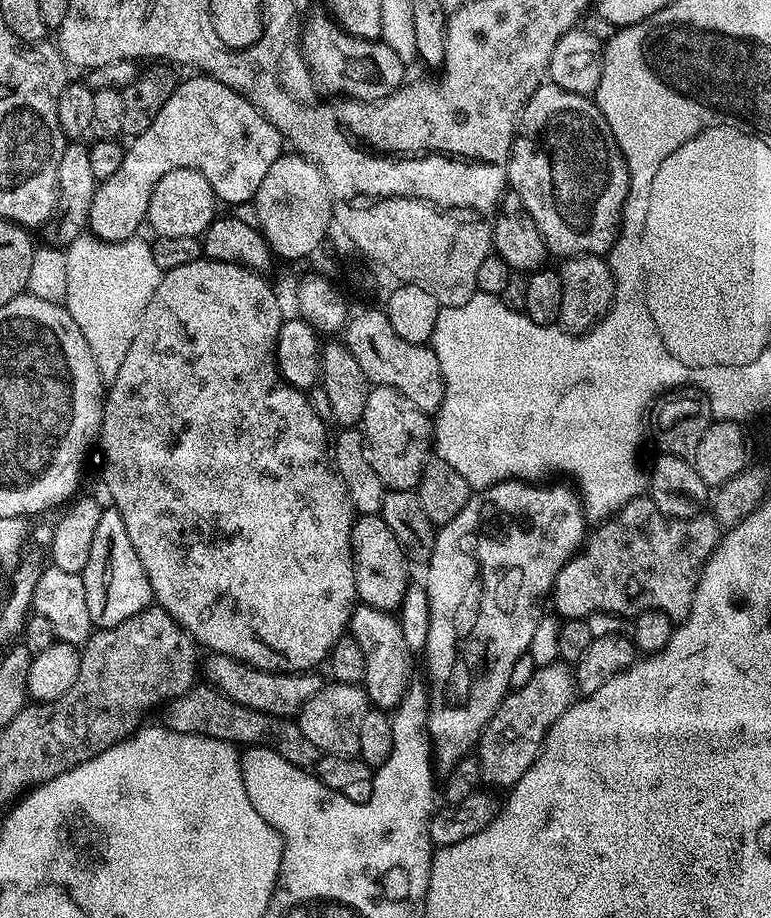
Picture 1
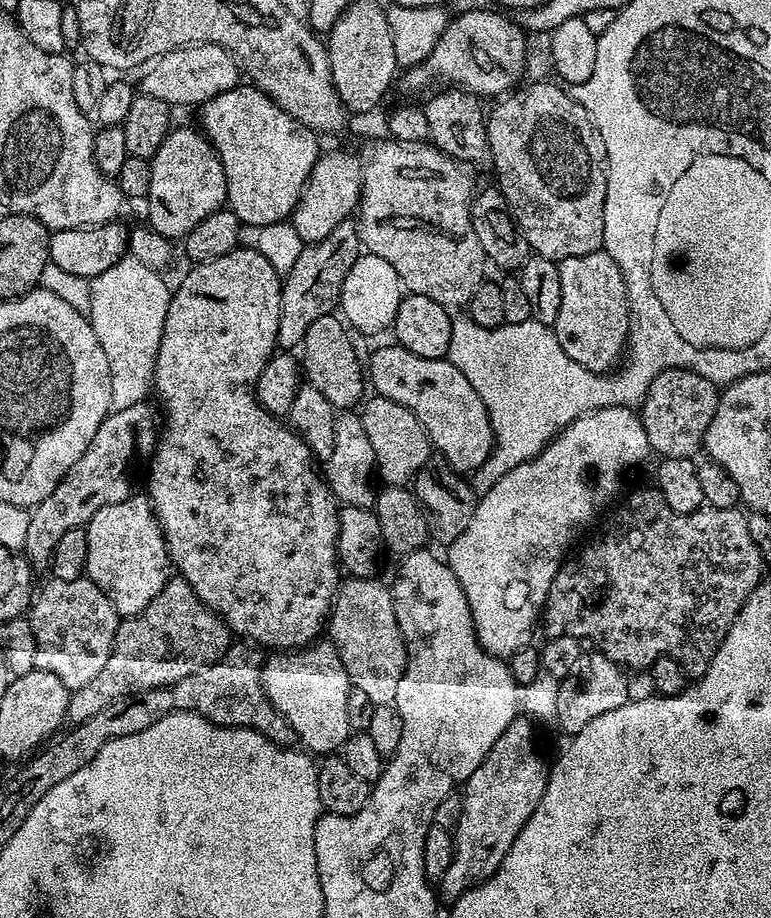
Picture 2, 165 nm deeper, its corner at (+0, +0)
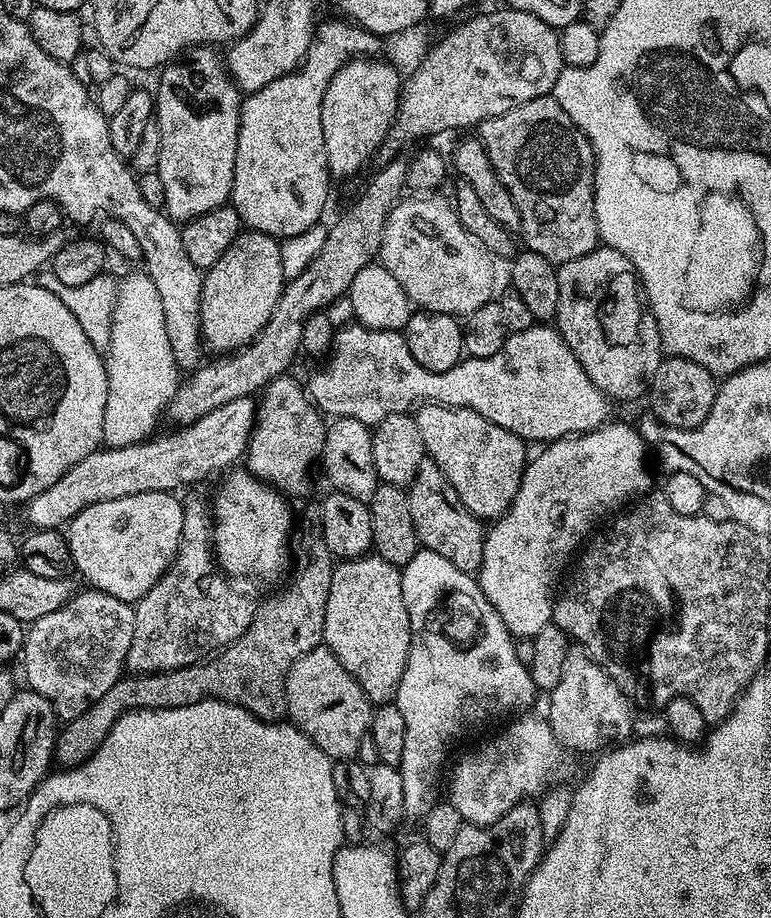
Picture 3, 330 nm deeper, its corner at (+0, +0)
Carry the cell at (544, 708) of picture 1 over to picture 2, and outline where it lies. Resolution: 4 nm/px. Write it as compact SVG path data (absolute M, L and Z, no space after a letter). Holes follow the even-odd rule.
M528 718L510 722L510 726L502 730L502 738L498 738L490 754L486 754L482 766L462 785L464 805L454 829L456 844L454 840L454 851L444 875L438 880L439 895L443 899L445 896L448 902L456 901L462 893L495 874L498 866L502 866L502 858L506 858L514 846L514 838L518 838L522 826L526 826L538 802L542 802L550 768L547 763L544 765L536 749L536 732L532 727L533 721Z

